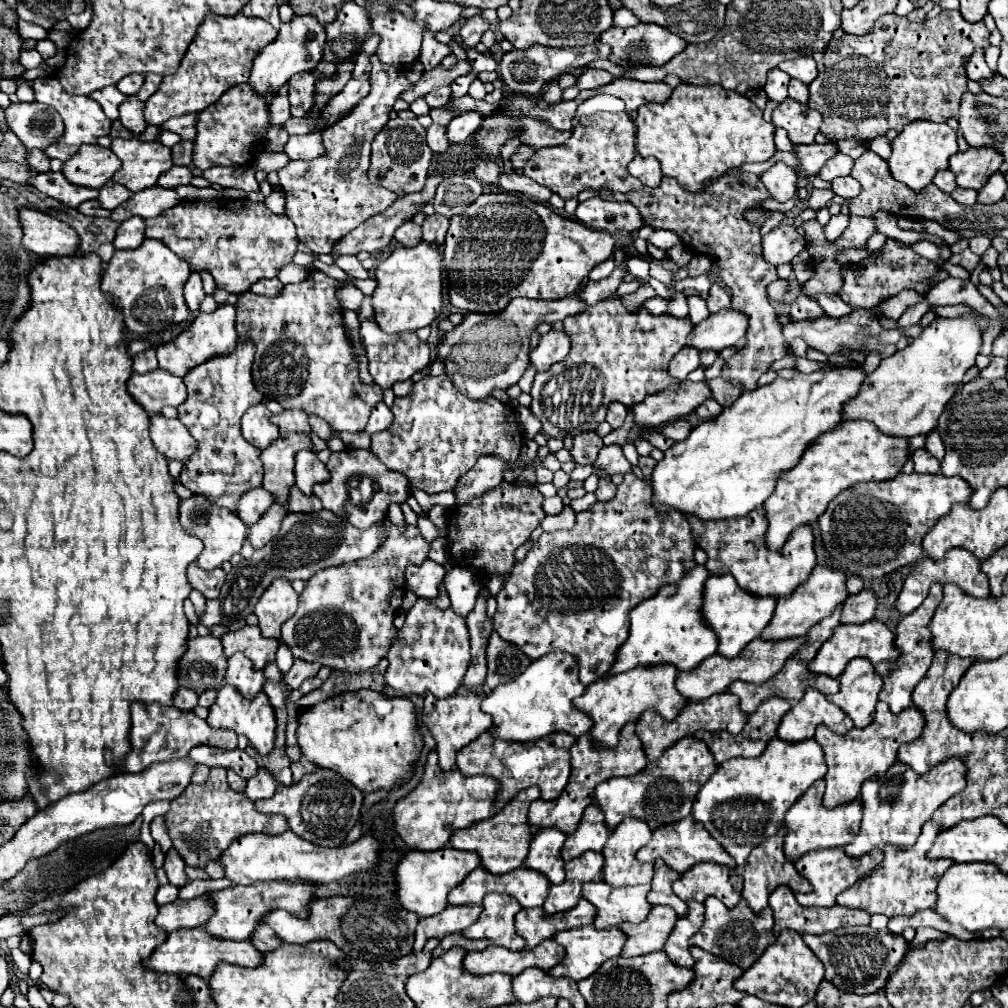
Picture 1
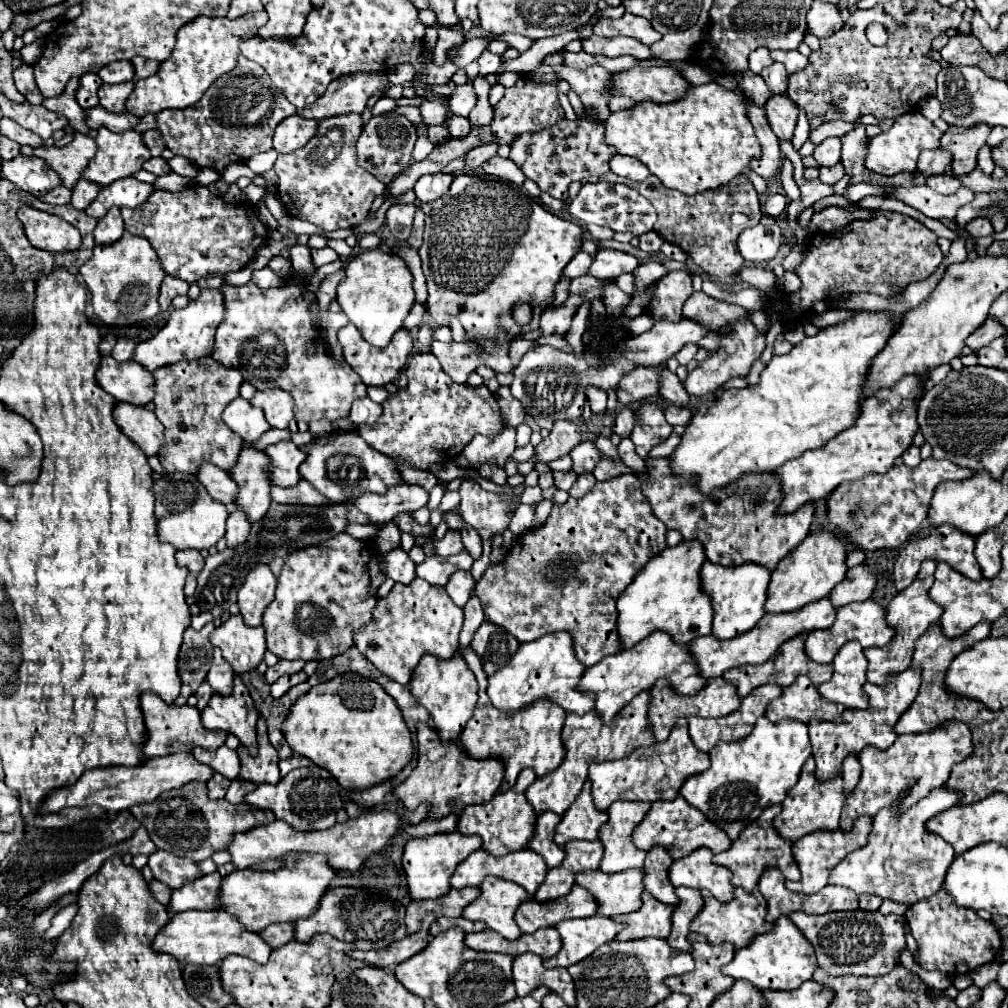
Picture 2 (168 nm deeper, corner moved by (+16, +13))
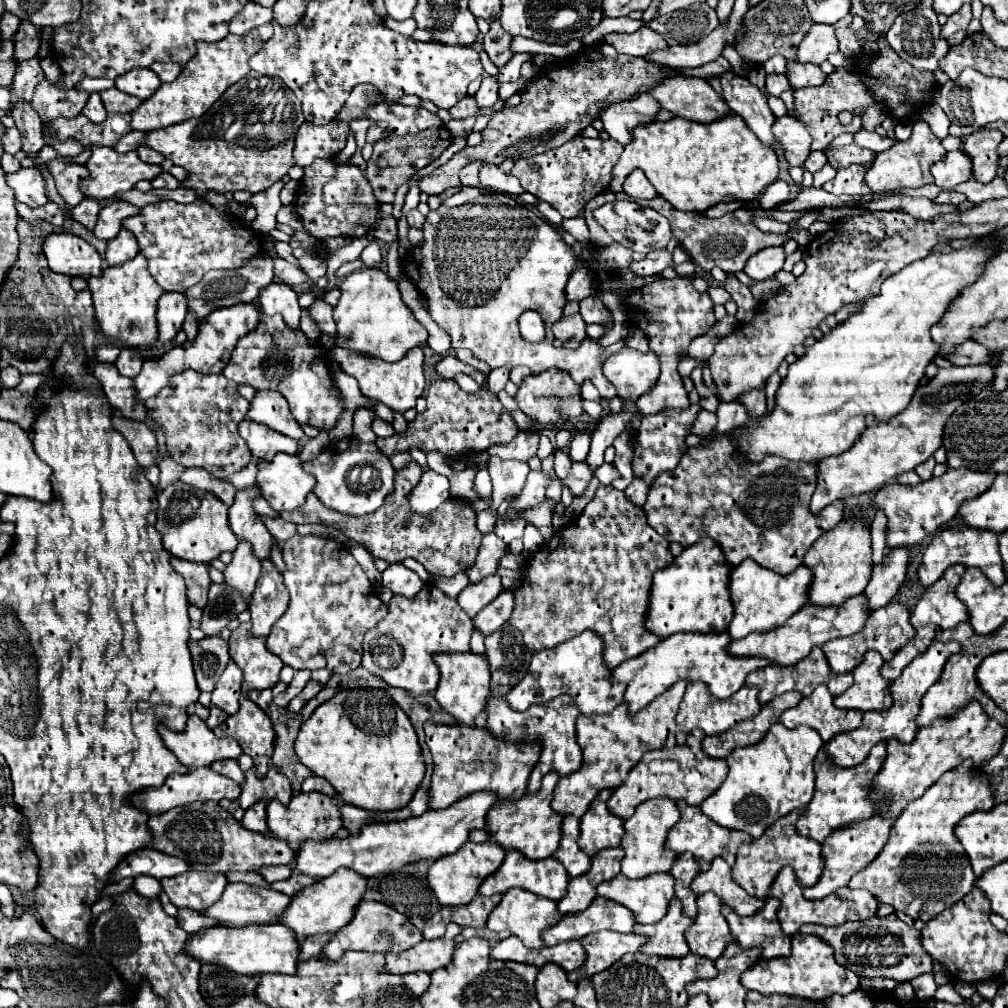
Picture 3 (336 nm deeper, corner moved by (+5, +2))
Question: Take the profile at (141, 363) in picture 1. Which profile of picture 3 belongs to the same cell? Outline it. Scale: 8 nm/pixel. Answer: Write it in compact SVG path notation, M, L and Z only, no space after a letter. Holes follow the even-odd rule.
M125 348L121 350L115 366L119 370L119 374L127 376L127 378L135 378L139 372L141 372L141 364L143 364L143 358L139 356L137 350L133 348Z

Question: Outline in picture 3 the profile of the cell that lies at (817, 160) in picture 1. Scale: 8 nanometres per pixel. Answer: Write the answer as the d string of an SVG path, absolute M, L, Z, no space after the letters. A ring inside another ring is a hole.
M861 130L857 136L855 136L855 144L863 146L863 148L871 148L875 152L883 152L887 148L891 148L895 144L893 138L889 136L879 136L877 132L869 132L869 130Z

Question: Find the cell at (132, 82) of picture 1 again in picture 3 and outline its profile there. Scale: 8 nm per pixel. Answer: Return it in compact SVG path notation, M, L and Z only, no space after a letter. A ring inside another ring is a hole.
M135 68L135 70L119 76L115 80L115 86L125 94L147 100L149 96L153 96L157 92L161 82L159 82L159 76L151 68Z

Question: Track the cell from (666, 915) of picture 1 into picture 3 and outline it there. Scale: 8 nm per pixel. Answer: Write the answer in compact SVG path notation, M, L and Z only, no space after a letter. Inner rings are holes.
M673 898L667 916L657 924L653 924L655 930L649 936L647 944L641 946L641 952L661 958L683 958L689 952L689 946L683 936L689 926L691 926L691 918L683 916L679 898Z

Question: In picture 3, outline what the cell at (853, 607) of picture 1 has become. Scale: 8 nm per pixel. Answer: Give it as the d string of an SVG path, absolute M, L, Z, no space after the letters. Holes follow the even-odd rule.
M889 550L883 556L883 560L875 564L869 586L865 588L865 596L873 610L893 600L893 596L897 594L897 590L905 580L907 564L909 564L909 550Z

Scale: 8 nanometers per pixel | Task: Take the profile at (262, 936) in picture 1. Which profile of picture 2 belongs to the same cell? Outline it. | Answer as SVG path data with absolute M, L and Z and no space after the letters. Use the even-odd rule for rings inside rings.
M272 923L272 927L264 927L264 931L260 931L258 935L270 947L280 947L294 939L294 925L292 923Z

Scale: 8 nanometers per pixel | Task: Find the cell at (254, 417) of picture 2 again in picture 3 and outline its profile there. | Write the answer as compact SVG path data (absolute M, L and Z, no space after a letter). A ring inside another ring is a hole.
M247 418L239 424L239 434L247 442L247 448L251 450L251 454L265 462L271 462L271 458L279 452L285 452L285 454L299 452L299 442L295 442L293 438L287 438L285 434L275 432L269 426L263 426Z

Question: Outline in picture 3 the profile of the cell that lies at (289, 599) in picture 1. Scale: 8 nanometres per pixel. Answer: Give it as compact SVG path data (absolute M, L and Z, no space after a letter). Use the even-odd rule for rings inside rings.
M267 558L261 562L261 578L253 592L249 610L255 636L269 636L271 626L285 614L289 604L289 592L283 584L283 576L275 564Z

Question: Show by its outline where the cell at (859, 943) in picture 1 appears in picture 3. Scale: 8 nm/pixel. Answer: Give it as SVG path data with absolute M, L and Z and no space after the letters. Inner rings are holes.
M895 914L885 918L871 918L867 922L847 922L843 926L815 926L807 924L799 928L801 934L813 934L835 948L837 962L847 970L853 970L861 978L893 978L897 982L913 980L933 970L933 958L923 950L919 942L919 930L901 922Z

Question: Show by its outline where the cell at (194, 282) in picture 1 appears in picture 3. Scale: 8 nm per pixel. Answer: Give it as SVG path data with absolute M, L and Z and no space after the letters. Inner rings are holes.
M165 292L157 302L157 330L159 342L169 342L183 328L187 314L187 298L183 294Z

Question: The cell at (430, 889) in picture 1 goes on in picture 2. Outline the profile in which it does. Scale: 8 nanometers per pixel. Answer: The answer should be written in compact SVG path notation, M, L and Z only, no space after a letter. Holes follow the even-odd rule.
M458 831L454 833L436 833L432 837L422 839L410 839L404 847L402 855L402 867L406 873L408 893L410 897L426 897L426 899L438 899L450 891L448 879L454 873L456 865L464 861L472 851L480 849L480 837L476 835L462 835Z

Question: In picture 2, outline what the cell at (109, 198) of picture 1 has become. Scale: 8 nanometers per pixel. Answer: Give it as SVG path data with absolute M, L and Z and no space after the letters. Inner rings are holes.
M80 179L76 183L76 187L72 189L72 201L70 203L76 209L86 209L92 203L92 199L96 199L96 195L100 193L100 189L102 187L98 183L92 183L88 179Z

